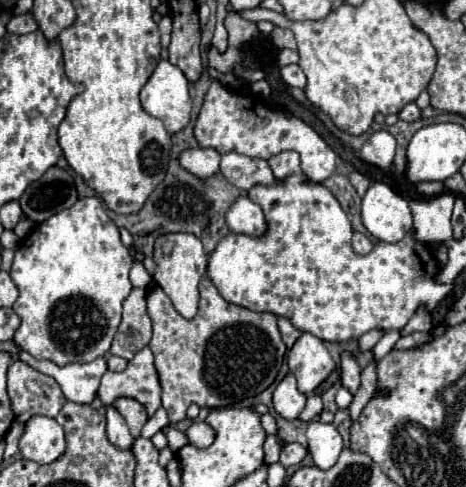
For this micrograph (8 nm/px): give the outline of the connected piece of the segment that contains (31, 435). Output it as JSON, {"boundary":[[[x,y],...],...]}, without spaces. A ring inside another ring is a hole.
{"boundary":[[[34,416],[20,438],[20,454],[38,464],[52,464],[66,452],[64,430],[54,418]]]}

